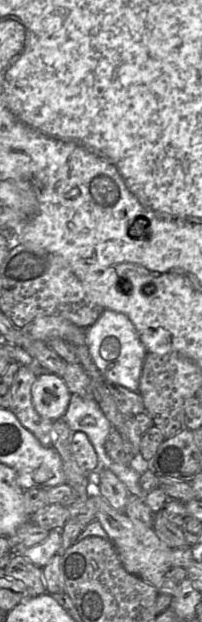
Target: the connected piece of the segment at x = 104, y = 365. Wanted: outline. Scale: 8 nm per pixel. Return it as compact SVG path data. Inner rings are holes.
M105 309L98 320L86 330L86 343L90 356L104 377L111 383L138 392L147 350L131 320L123 313Z

